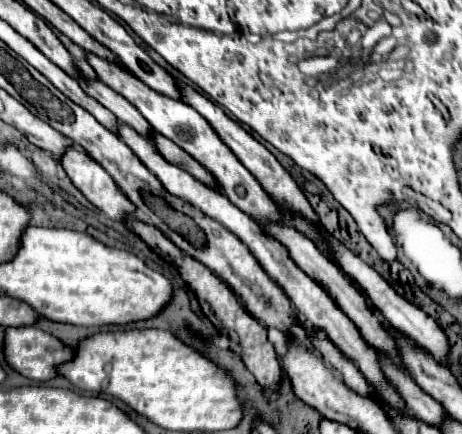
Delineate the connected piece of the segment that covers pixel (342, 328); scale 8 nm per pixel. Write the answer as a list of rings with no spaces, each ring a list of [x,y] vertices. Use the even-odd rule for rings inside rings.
[[[120,124],[120,130],[116,130],[118,138],[140,158],[140,162],[144,166],[148,166],[148,170],[152,170],[152,174],[156,174],[156,178],[160,178],[162,186],[186,200],[188,204],[192,204],[194,208],[202,210],[208,218],[216,218],[216,222],[220,222],[224,228],[232,230],[232,234],[236,234],[236,238],[240,238],[240,242],[244,242],[248,246],[248,250],[252,250],[252,256],[256,260],[260,260],[260,266],[264,266],[264,270],[268,270],[268,276],[288,294],[288,298],[292,298],[292,306],[296,306],[296,312],[300,314],[300,318],[310,324],[310,326],[316,326],[320,330],[324,330],[328,334],[328,338],[350,358],[356,362],[356,366],[360,368],[360,372],[366,376],[366,380],[380,392],[382,400],[388,402],[390,406],[398,408],[398,410],[404,410],[406,404],[404,400],[398,396],[398,392],[386,382],[382,370],[380,370],[380,362],[376,360],[376,354],[372,350],[368,350],[366,342],[360,338],[360,332],[356,330],[356,326],[348,320],[348,316],[344,312],[340,312],[340,308],[336,308],[334,300],[326,294],[324,288],[320,288],[312,278],[308,278],[296,264],[294,260],[290,258],[286,246],[282,246],[276,238],[272,238],[270,234],[264,232],[262,226],[258,226],[256,222],[252,222],[252,218],[248,218],[242,210],[238,210],[224,194],[216,192],[216,190],[210,190],[208,186],[204,186],[200,180],[196,180],[194,176],[190,176],[188,172],[180,170],[178,166],[172,166],[170,162],[164,162],[164,158],[160,158],[160,152],[156,150],[156,146],[150,144],[150,140],[146,140],[144,136],[136,134],[136,130],[132,130],[130,126],[124,126]]]

